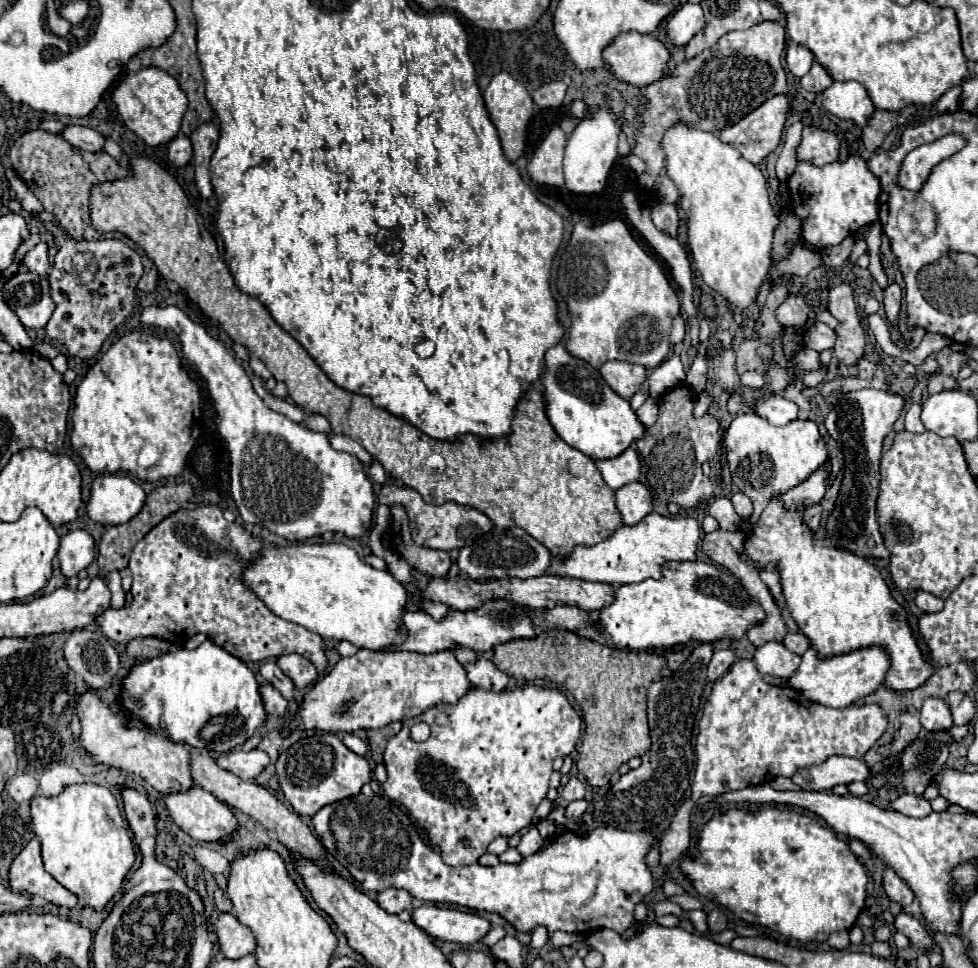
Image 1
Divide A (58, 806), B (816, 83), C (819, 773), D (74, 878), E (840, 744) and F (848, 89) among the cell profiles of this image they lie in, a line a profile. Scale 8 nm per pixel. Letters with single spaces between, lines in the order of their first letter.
A D
B
C
E
F

